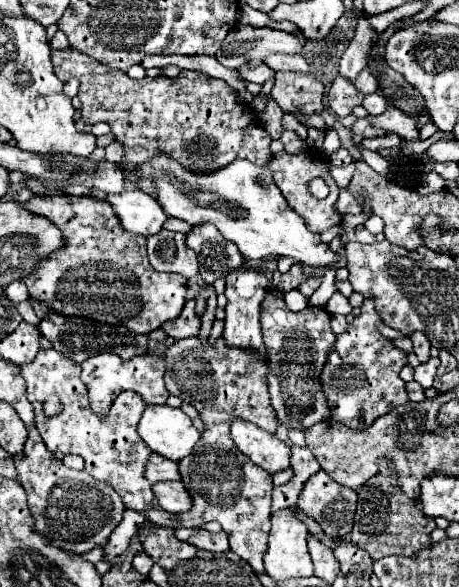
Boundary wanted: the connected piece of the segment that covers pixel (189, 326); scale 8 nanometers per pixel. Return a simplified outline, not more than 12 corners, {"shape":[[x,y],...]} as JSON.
{"shape":[[187,300],[183,314],[163,324],[171,338],[197,336],[201,318],[195,300]]}

